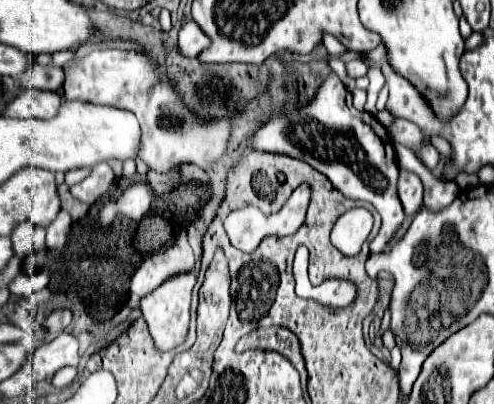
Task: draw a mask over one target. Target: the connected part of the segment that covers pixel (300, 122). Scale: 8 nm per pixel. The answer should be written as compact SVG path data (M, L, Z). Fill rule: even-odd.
M329 76L327 84L321 84L315 98L305 108L299 108L295 112L279 110L253 136L253 146L257 150L279 152L299 158L317 168L321 174L325 174L345 198L371 202L383 218L379 234L371 242L371 252L383 252L389 240L405 222L403 204L397 194L399 168L393 158L391 146L387 146L387 132L377 122L377 118L367 112L359 112L351 106L351 94L337 76ZM365 120L369 120L369 124Z

